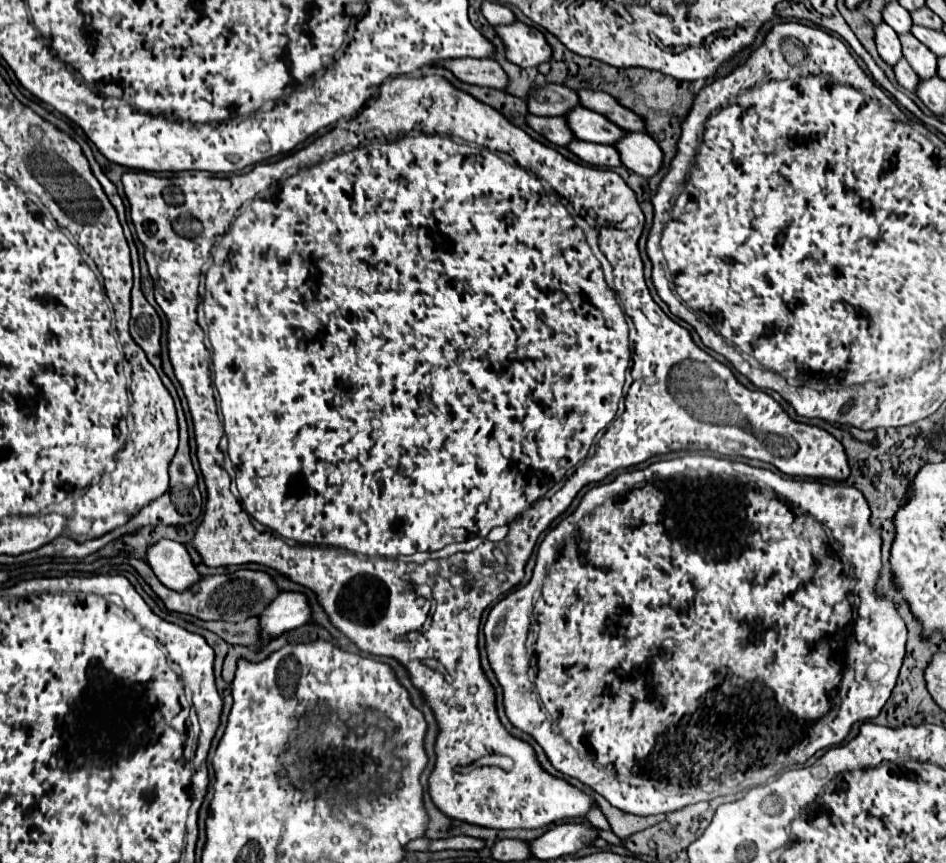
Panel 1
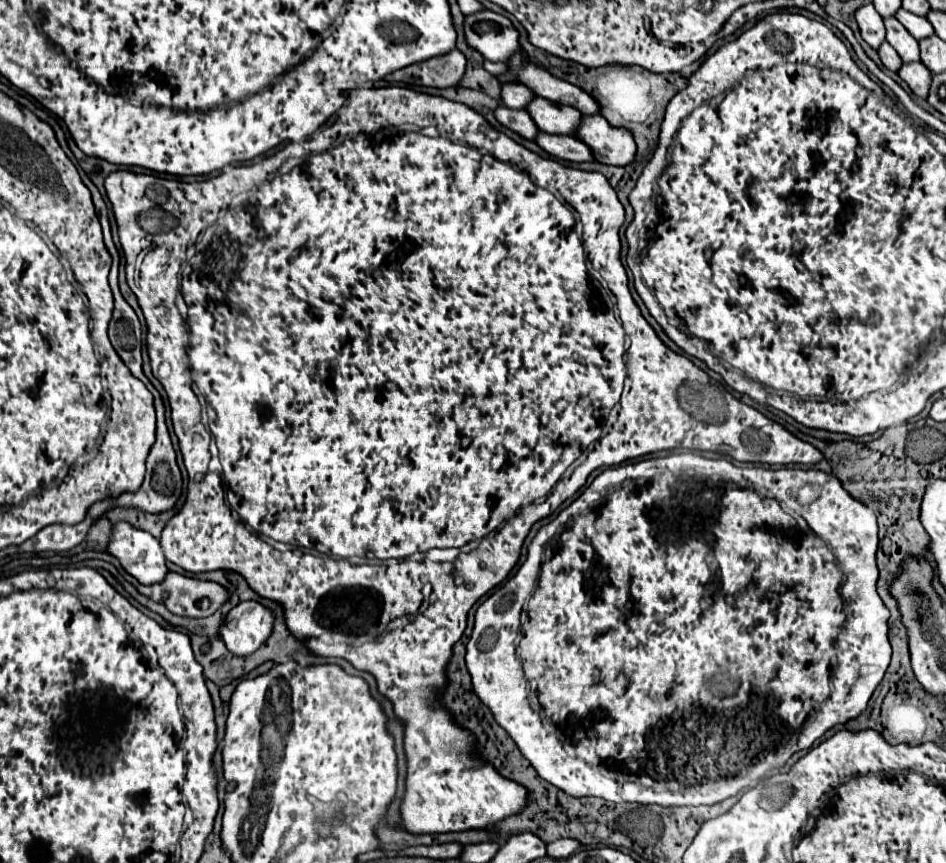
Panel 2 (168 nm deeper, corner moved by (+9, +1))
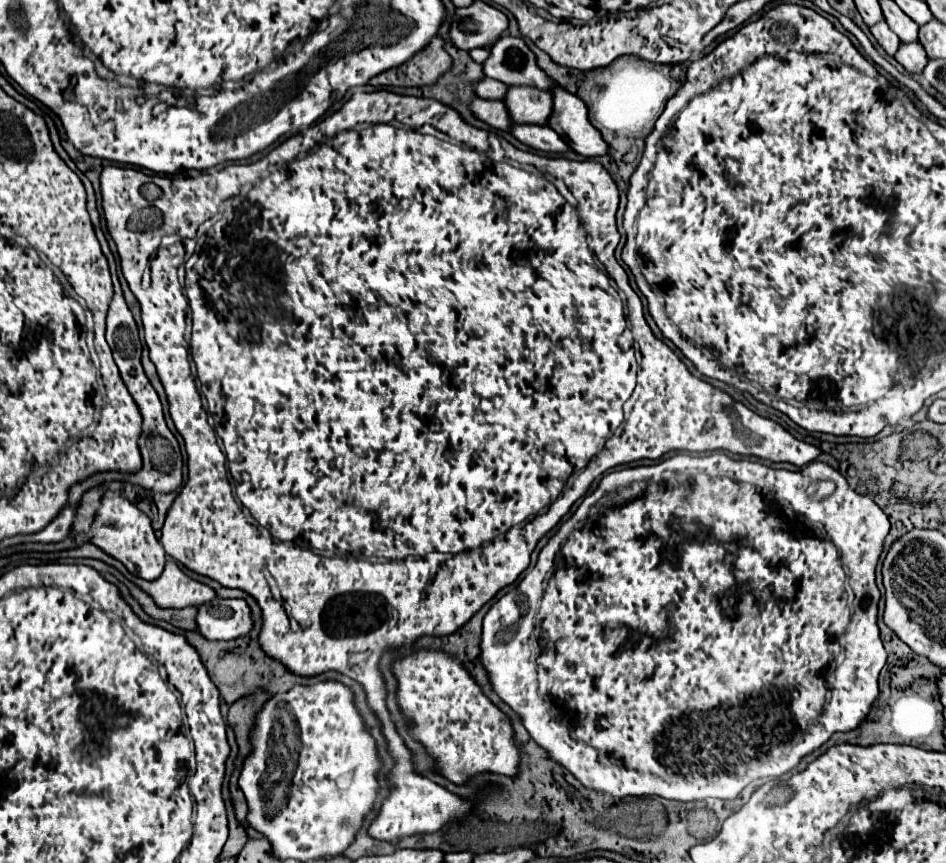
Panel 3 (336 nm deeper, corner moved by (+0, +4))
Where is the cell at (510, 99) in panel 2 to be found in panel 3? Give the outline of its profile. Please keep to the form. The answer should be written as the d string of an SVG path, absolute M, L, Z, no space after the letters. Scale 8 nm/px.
M483 78L481 82L473 84L475 92L479 98L487 98L487 100L505 100L505 92L507 92L507 84L501 84L493 78Z

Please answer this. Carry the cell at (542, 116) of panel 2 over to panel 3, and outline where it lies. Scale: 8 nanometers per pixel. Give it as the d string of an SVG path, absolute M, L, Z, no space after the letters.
M511 86L507 96L505 96L507 110L513 118L515 124L549 124L549 114L553 112L553 96L549 92L543 92L539 88L529 88L529 86Z

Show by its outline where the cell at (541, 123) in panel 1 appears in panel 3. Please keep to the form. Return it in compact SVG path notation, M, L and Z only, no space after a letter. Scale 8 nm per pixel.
M475 98L471 102L471 110L475 112L475 116L483 122L487 122L489 126L497 128L497 130L511 130L513 120L509 120L509 110L505 108L505 104L501 100L483 100L483 98Z

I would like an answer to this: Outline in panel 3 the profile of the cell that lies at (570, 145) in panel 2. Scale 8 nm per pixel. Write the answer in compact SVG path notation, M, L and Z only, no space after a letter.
M513 124L513 126L515 128L511 128L511 134L535 150L555 154L569 152L569 144L561 140L561 136L557 136L549 126L537 126L537 124Z

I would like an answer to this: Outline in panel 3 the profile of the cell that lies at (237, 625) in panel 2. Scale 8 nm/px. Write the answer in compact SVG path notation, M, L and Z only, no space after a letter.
M215 598L199 606L197 626L207 640L235 640L253 630L251 608L245 600Z

